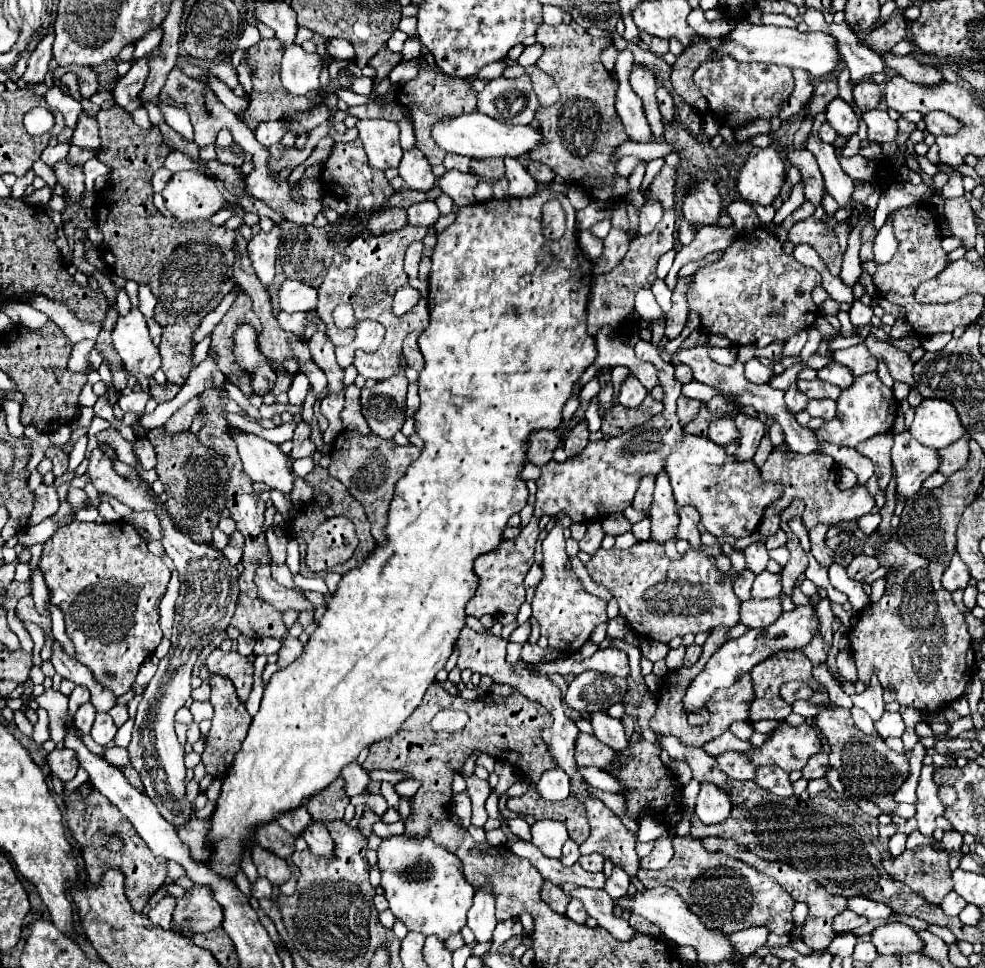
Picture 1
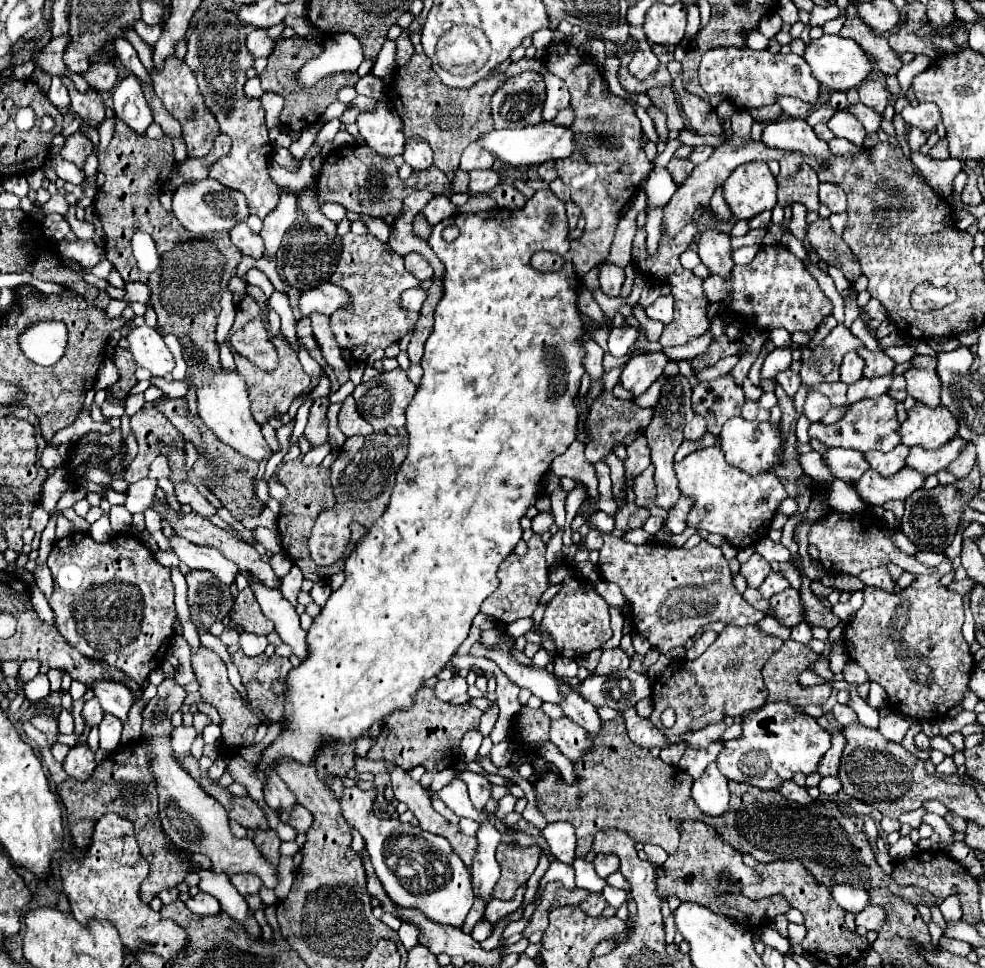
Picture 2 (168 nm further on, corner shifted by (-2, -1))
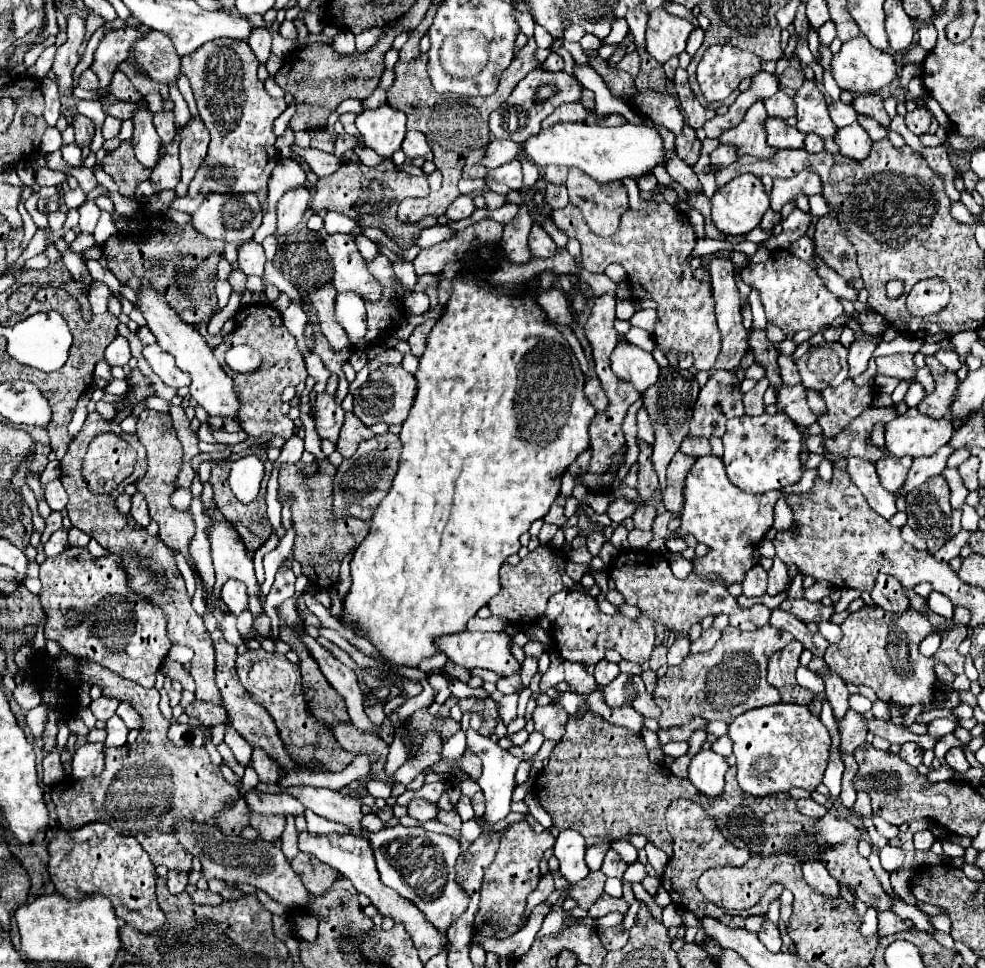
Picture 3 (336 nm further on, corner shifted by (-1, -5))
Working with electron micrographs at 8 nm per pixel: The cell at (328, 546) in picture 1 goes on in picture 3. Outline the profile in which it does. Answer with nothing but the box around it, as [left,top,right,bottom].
[332,433,402,521]

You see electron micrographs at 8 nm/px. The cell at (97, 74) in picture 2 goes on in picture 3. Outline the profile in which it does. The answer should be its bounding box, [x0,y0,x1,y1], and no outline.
[110,69,142,101]

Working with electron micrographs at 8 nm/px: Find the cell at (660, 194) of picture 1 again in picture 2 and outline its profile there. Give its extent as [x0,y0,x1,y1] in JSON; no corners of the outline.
[667,159,693,183]

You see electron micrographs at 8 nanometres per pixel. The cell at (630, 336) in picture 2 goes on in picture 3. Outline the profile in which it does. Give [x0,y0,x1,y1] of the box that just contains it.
[630,309,658,333]

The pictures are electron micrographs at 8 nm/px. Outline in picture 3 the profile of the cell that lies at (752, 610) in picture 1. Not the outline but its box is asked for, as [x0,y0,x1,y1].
[780,599,834,623]

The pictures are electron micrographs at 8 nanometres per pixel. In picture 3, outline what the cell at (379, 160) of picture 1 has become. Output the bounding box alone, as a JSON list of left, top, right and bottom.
[356,103,406,157]

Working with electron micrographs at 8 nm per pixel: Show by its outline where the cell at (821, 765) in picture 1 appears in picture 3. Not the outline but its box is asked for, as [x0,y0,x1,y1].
[840,711,866,755]

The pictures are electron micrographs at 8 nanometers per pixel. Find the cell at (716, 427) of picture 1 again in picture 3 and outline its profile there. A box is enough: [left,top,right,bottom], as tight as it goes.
[724,415,802,493]

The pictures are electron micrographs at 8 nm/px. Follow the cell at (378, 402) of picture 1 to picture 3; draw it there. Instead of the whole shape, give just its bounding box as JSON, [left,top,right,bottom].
[354,365,416,427]

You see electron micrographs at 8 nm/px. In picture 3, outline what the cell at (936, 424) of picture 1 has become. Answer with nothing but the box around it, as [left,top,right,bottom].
[886,407,952,457]

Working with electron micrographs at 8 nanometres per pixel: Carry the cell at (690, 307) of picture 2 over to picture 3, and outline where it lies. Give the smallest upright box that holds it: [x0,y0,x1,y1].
[552,203,720,369]

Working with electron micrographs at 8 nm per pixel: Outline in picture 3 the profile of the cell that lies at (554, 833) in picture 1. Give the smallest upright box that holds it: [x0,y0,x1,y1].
[554,829,590,883]

